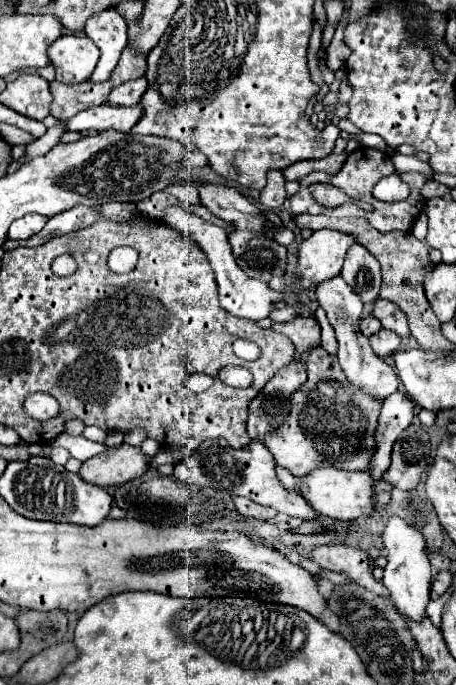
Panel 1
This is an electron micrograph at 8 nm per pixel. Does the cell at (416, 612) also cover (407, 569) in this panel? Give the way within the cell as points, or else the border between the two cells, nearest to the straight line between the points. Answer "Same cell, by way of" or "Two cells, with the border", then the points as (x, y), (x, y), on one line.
Same cell, by way of (416, 606)

